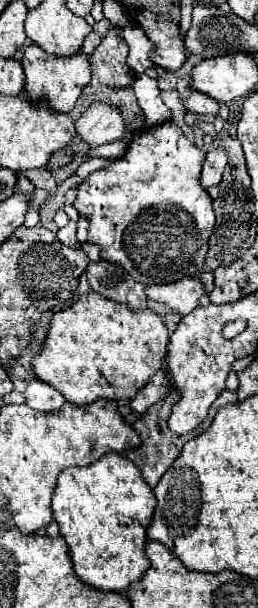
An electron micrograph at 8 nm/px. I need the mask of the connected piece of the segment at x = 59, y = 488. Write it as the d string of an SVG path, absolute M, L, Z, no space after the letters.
M110 452L90 466L62 470L52 496L52 512L64 540L68 542L76 576L98 590L114 590L114 592L126 592L126 588L132 582L140 580L144 570L148 570L150 566L144 554L144 546L146 546L146 528L152 522L154 508L156 508L156 496L152 488L144 484L144 476L140 476L136 464L132 464L124 454Z

